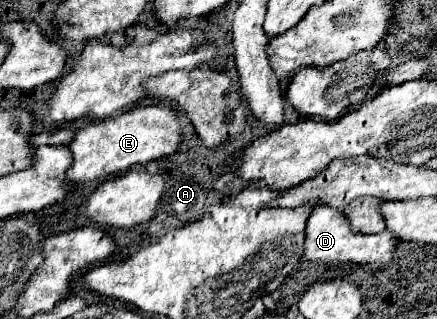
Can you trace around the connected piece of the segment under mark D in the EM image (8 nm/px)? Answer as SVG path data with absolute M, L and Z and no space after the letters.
M323 204L315 206L309 214L305 228L305 252L303 258L311 262L355 262L355 264L379 264L389 268L393 260L393 252L397 248L397 238L387 230L379 234L355 234L347 224L347 218L335 208L327 208Z

